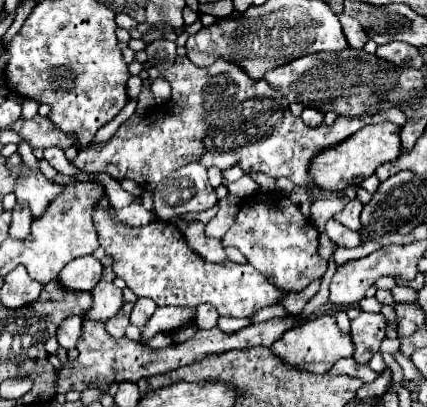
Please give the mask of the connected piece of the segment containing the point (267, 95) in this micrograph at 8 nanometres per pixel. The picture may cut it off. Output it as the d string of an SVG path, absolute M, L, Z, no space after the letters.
M176 57L170 69L160 71L151 67L148 75L150 79L162 77L170 81L172 99L144 117L132 115L110 141L80 151L72 165L86 173L106 173L116 179L126 177L142 189L154 191L164 177L188 163L202 163L204 167L218 167L220 171L238 163L244 173L260 171L274 179L288 177L294 185L302 185L312 193L312 203L318 199L348 201L338 191L326 191L314 185L310 177L312 159L366 125L390 121L402 127L406 123L404 111L392 107L372 117L354 117L352 121L338 117L332 127L306 127L302 119L290 115L288 101L264 79L254 81L240 65L224 57L216 59L210 67L196 67L188 57Z

